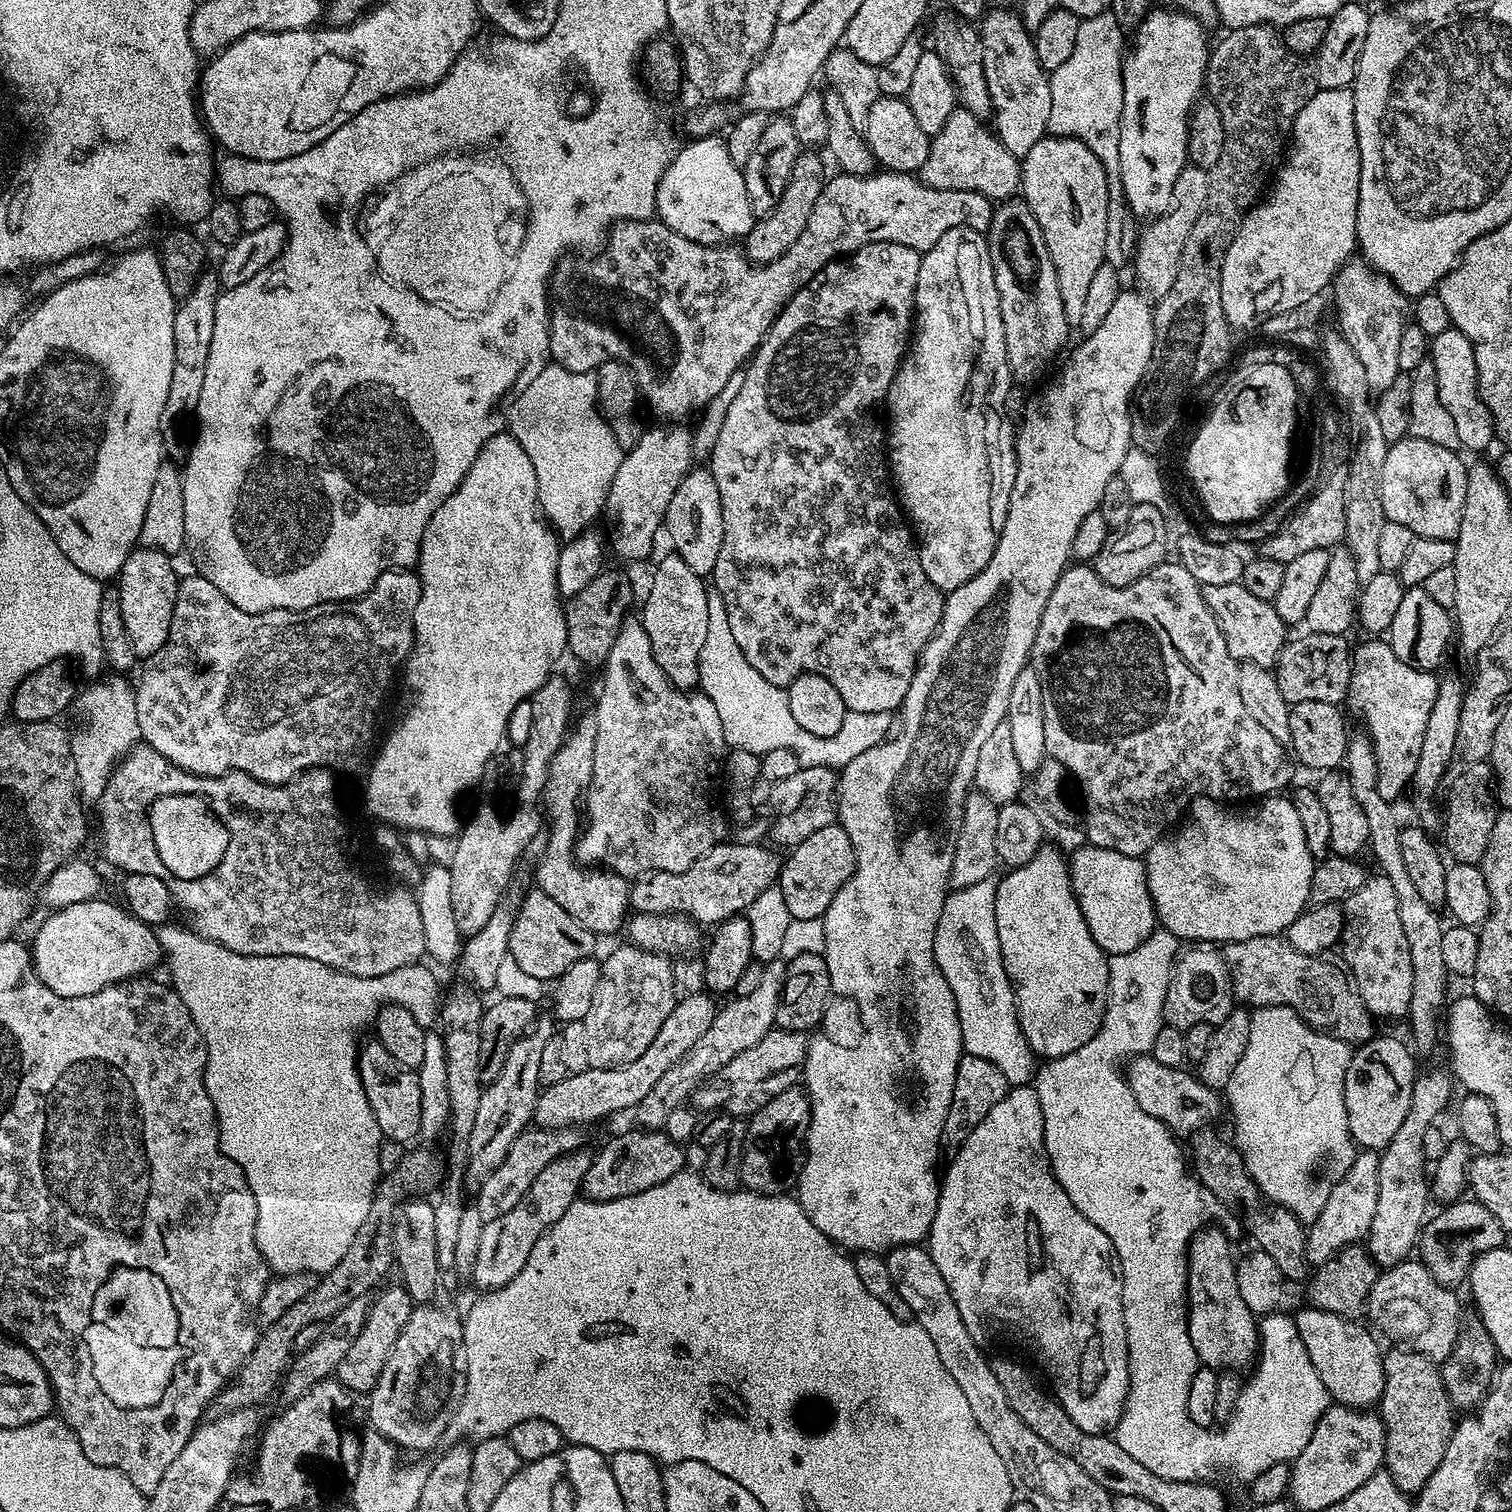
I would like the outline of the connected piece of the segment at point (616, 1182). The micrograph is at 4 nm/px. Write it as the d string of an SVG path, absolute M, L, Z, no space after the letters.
M635 1130L624 1132L604 1144L600 1153L592 1156L590 1170L582 1189L583 1195L590 1200L617 1200L642 1190L650 1190L670 1178L679 1176L685 1167L684 1148L667 1136L663 1130Z

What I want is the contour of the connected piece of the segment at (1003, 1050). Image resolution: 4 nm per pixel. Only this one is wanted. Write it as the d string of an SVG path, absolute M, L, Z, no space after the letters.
M989 878L974 882L974 886L949 891L942 906L942 918L938 918L938 930L934 934L934 958L938 970L942 970L942 978L950 984L958 1006L963 1051L974 1058L986 1058L986 1062L998 1066L998 1070L1006 1074L1008 1085L1028 1086L1033 1083L1038 1060L1020 1029L1020 1020L1016 1017L1016 996L1002 962L1002 946L998 946L998 918L994 918L996 886L997 881Z

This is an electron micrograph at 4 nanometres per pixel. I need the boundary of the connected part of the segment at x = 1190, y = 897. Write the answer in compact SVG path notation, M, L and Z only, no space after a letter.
M1269 794L1257 804L1260 805L1249 812L1231 812L1228 809L1231 807L1219 800L1193 796L1188 821L1186 816L1175 831L1150 846L1143 857L1156 919L1169 932L1175 932L1181 942L1231 942L1254 938L1257 934L1284 934L1288 925L1309 907L1314 861L1304 850L1302 822L1296 820L1294 806L1284 794Z

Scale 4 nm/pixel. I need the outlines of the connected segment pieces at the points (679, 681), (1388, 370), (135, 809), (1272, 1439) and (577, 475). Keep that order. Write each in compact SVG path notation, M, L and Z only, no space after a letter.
M667 555L657 562L652 572L642 623L658 666L662 666L675 688L692 690L700 683L698 658L702 654L702 642L706 642L706 621L710 619L710 614L706 614L708 588L705 577L694 574L680 556Z
M1353 258L1340 268L1340 271L1336 273L1336 279L1330 285L1331 292L1336 299L1336 314L1340 318L1339 331L1344 333L1346 342L1354 346L1354 354L1358 354L1358 362L1362 362L1366 370L1366 382L1369 389L1379 394L1382 390L1386 390L1386 386L1390 386L1390 382L1394 382L1396 376L1401 375L1398 366L1398 345L1406 323L1406 313L1410 308L1409 301L1392 280L1380 275L1371 264L1360 258Z
M139 742L132 746L116 764L107 786L97 802L96 810L98 814L108 812L108 827L112 828L112 832L120 832L120 828L132 828L132 820L140 820L140 824L144 824L144 828L148 828L148 824L144 822L144 816L142 816L142 808L154 798L154 794L164 794L164 792L204 792L204 784L208 784L208 776L188 773L180 767L174 766L172 762L164 758L149 744Z
M1268 1313L1259 1321L1260 1346L1254 1366L1256 1370L1252 1378L1243 1383L1238 1402L1225 1424L1203 1428L1190 1422L1186 1408L1132 1408L1132 1404L1127 1401L1122 1418L1114 1429L1114 1439L1118 1446L1142 1462L1150 1474L1158 1474L1158 1478L1174 1482L1212 1482L1224 1470L1244 1484L1250 1484L1270 1466L1295 1460L1313 1437L1322 1414L1330 1406L1330 1397L1302 1343L1295 1319L1282 1313Z
M549 362L526 390L515 393L513 404L506 408L507 431L534 466L541 513L565 541L589 531L596 515L606 508L608 491L625 453L600 415L597 398L592 372L571 372Z

